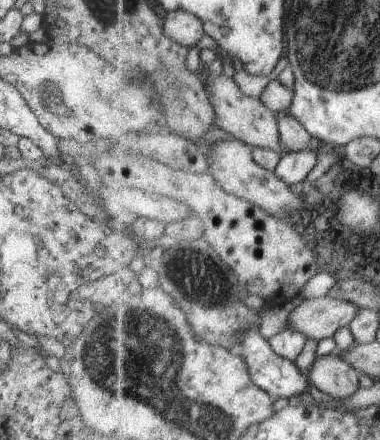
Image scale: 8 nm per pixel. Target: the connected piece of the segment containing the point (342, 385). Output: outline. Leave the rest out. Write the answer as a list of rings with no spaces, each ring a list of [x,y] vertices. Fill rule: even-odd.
[[[336,351],[318,358],[311,372],[310,382],[319,391],[343,400],[352,398],[360,390],[360,375],[361,373]]]

